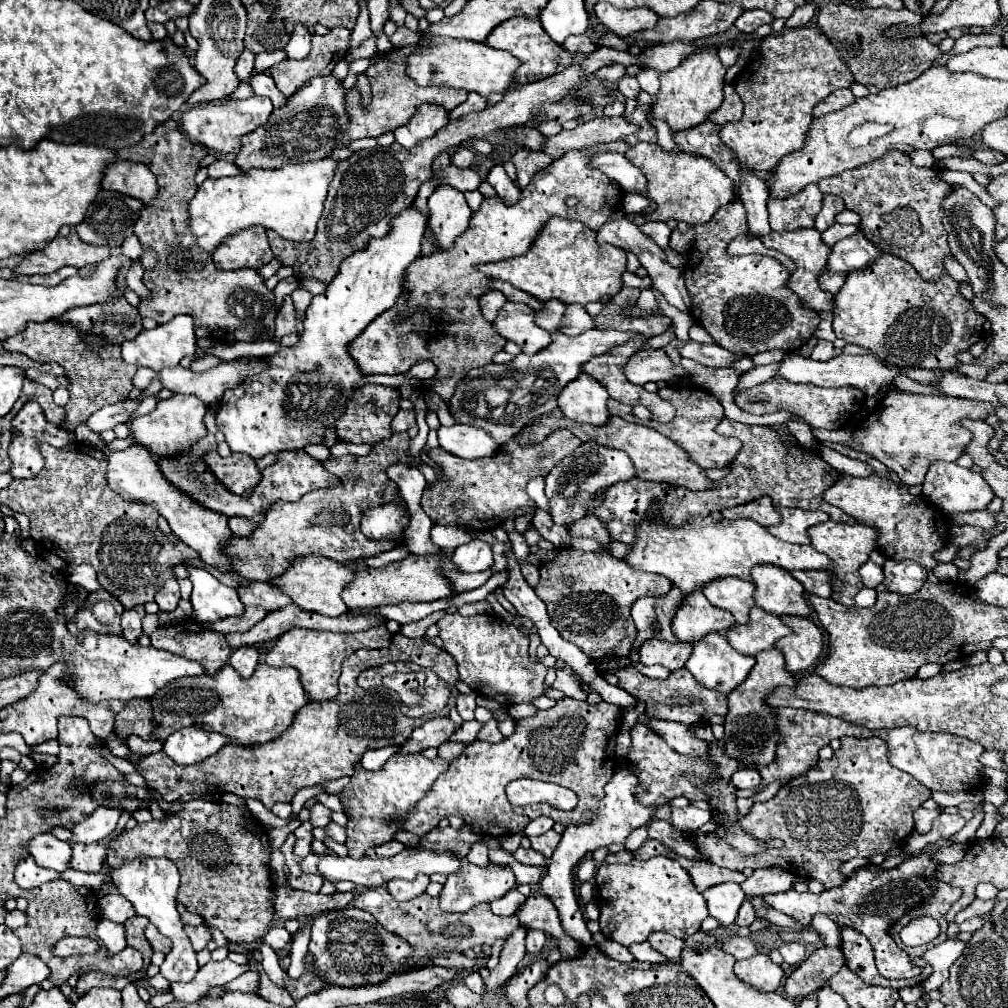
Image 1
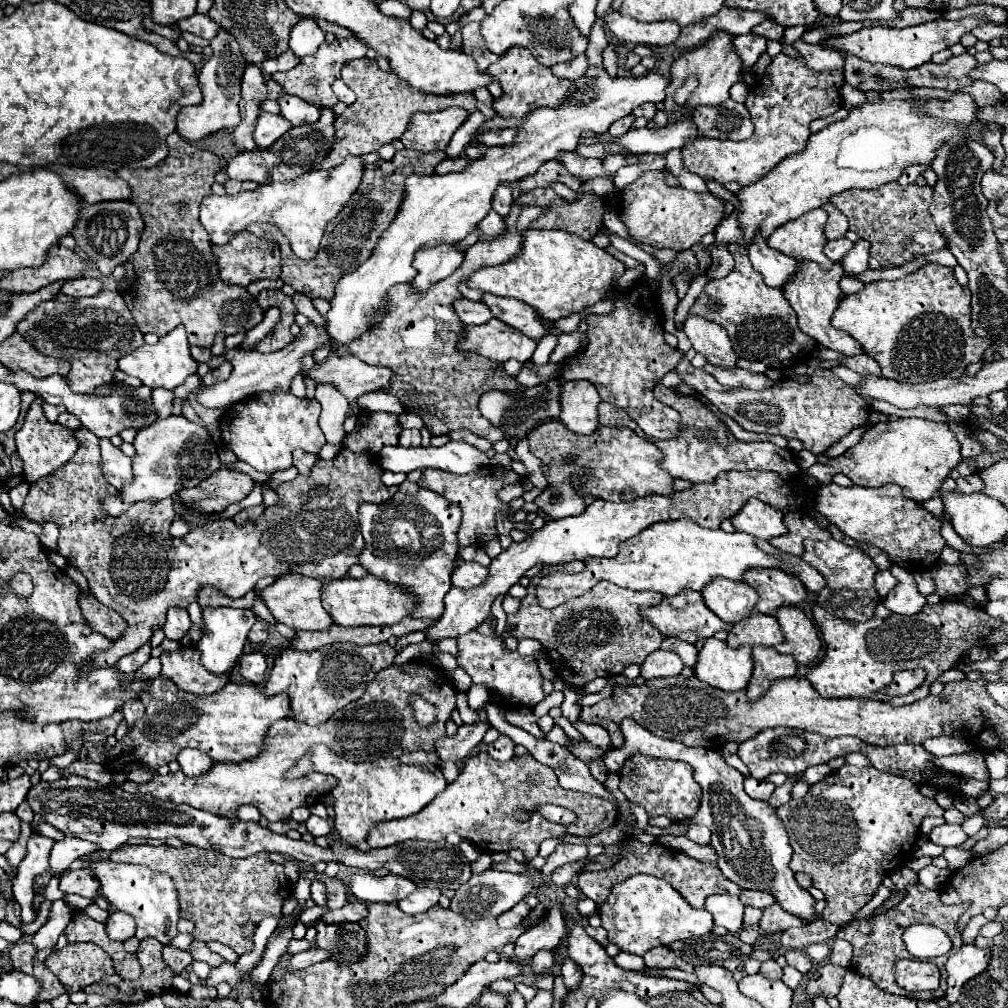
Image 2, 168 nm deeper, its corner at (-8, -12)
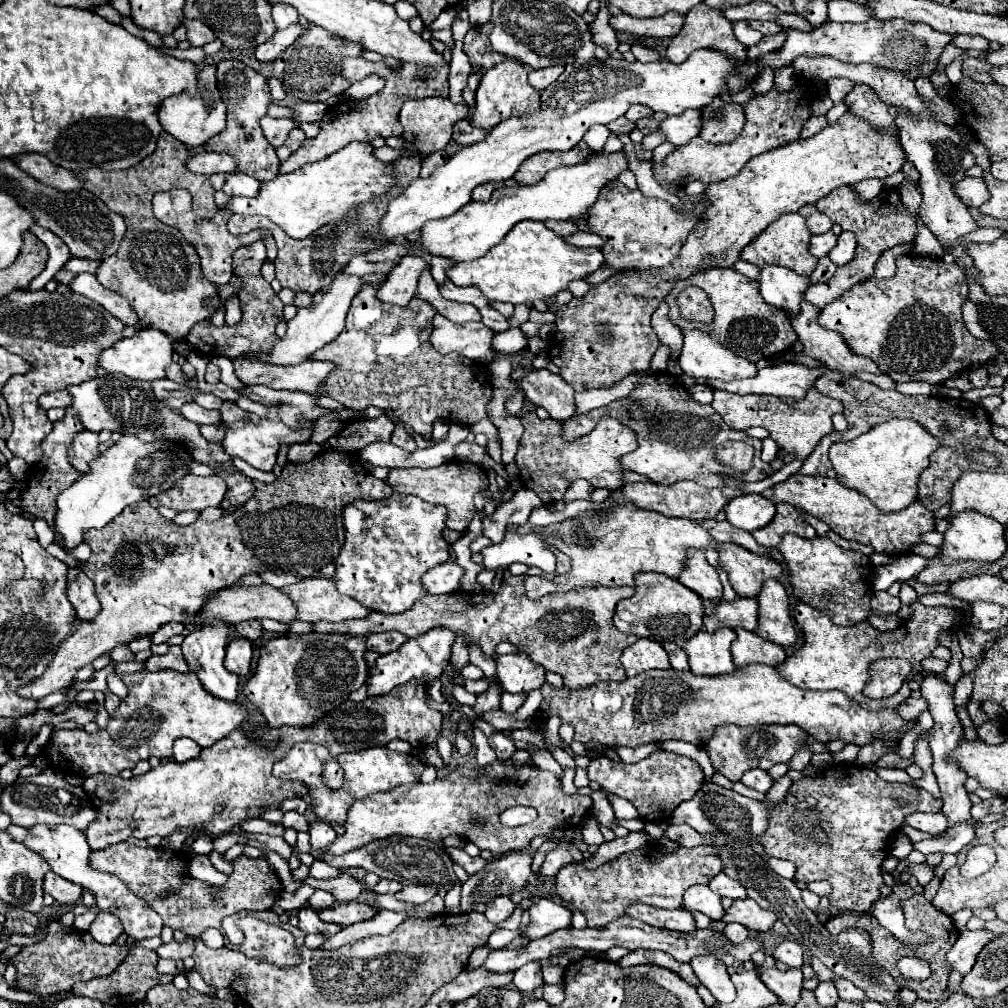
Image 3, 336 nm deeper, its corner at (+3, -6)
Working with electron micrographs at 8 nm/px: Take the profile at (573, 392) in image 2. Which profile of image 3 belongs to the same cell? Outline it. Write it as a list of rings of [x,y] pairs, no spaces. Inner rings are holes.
[[[532,369],[518,387],[538,407],[544,407],[552,419],[566,421],[574,415],[574,389],[560,377],[546,369]]]

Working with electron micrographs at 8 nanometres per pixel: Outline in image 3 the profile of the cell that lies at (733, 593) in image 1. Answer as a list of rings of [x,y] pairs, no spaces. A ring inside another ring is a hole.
[[[698,549],[688,551],[688,561],[684,563],[684,573],[680,573],[678,581],[698,593],[702,599],[720,599],[722,597],[722,583],[718,579],[716,567],[712,567],[704,553]]]

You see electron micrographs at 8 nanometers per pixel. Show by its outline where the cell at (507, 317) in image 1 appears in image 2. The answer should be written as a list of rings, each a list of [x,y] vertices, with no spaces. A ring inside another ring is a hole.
[[[491,319],[479,327],[465,327],[465,337],[459,343],[459,349],[479,353],[499,363],[509,359],[525,363],[537,349],[537,341],[515,331],[513,327],[507,327],[499,319]]]

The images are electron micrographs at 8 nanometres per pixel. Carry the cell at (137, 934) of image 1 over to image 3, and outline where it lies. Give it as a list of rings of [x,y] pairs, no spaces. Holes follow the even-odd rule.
[[[134,947],[128,953],[128,957],[122,961],[122,965],[112,975],[98,977],[98,979],[92,979],[92,981],[82,981],[82,983],[74,985],[72,991],[76,995],[86,995],[86,997],[98,999],[102,1003],[110,1003],[110,1005],[120,1005],[120,1007],[138,1005],[146,999],[148,989],[152,989],[154,985],[160,985],[160,983],[172,983],[172,979],[174,979],[174,975],[160,975],[156,971],[156,963],[158,963],[156,951],[150,951],[150,949],[144,949],[144,947]]]

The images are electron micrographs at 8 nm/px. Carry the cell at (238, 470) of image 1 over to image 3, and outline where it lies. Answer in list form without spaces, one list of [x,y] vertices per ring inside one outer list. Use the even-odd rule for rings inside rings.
[[[188,475],[182,477],[172,489],[158,493],[156,499],[160,501],[160,505],[170,507],[174,511],[204,511],[206,507],[220,507],[224,493],[226,493],[226,485],[222,477],[196,477],[196,475]]]

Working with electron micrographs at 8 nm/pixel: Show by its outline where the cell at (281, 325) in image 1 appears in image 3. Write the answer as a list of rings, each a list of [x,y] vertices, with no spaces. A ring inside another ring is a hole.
[[[256,241],[252,245],[240,247],[232,253],[232,269],[234,275],[242,281],[242,287],[238,291],[240,297],[240,309],[242,309],[242,319],[236,325],[222,325],[214,327],[212,321],[200,321],[196,323],[190,331],[188,337],[184,339],[188,345],[192,345],[192,351],[200,357],[212,359],[212,357],[240,357],[244,353],[268,353],[272,349],[272,341],[276,341],[276,325],[284,319],[282,315],[282,301],[270,287],[270,283],[260,275],[260,267],[266,261],[266,247],[262,241]]]

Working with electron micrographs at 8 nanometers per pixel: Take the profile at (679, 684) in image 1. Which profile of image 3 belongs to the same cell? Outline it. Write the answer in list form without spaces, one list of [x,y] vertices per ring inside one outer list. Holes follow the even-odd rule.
[[[748,665],[744,669],[734,669],[728,673],[728,677],[698,677],[692,671],[674,671],[674,669],[656,669],[640,673],[632,679],[624,681],[598,681],[586,689],[572,691],[568,687],[554,689],[550,683],[544,683],[540,687],[544,701],[548,703],[546,709],[536,711],[536,717],[540,721],[548,721],[550,715],[558,715],[562,723],[568,723],[574,727],[574,741],[588,743],[596,741],[604,747],[610,745],[624,745],[624,747],[638,747],[644,743],[656,743],[656,741],[668,741],[668,739],[680,739],[694,743],[698,747],[704,747],[706,741],[712,739],[714,729],[724,723],[732,725],[798,725],[804,729],[812,739],[826,743],[832,739],[840,739],[844,743],[854,745],[866,745],[874,735],[892,735],[896,741],[902,739],[898,733],[904,725],[914,725],[914,721],[904,721],[896,709],[880,709],[880,711],[866,711],[860,705],[852,703],[844,693],[840,691],[804,691],[796,685],[790,685],[776,673],[774,667],[768,665]]]

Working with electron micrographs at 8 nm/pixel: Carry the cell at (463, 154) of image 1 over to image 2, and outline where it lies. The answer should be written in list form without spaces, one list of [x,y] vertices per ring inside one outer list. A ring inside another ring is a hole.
[[[459,157],[459,159],[445,159],[445,161],[441,161],[439,165],[437,165],[437,169],[435,169],[435,173],[453,173],[453,171],[463,171],[463,169],[467,169],[467,165],[469,165],[469,159],[467,157]]]

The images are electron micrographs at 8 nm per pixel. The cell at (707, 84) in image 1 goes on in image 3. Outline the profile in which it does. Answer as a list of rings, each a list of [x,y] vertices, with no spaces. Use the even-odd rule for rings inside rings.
[[[700,3],[696,5],[688,15],[686,15],[686,23],[684,27],[680,29],[680,33],[670,41],[668,49],[666,49],[666,59],[672,61],[672,63],[684,63],[692,51],[696,49],[702,49],[702,47],[708,47],[708,49],[716,49],[716,51],[724,51],[724,53],[732,53],[732,57],[736,61],[744,61],[746,59],[746,51],[748,47],[742,45],[736,37],[734,37],[734,31],[732,31],[732,23],[724,17],[722,11],[718,9],[712,9],[708,7],[706,3]]]

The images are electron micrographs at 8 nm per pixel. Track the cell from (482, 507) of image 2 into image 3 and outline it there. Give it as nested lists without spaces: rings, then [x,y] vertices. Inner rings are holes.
[[[448,461],[440,467],[434,469],[390,469],[388,477],[386,477],[388,485],[402,495],[416,495],[420,499],[426,499],[430,503],[440,503],[448,509],[446,513],[446,525],[450,529],[456,531],[464,531],[470,521],[472,515],[476,513],[474,509],[474,495],[482,489],[486,489],[488,485],[488,475],[482,467],[472,465],[472,463],[460,463],[460,461]]]

